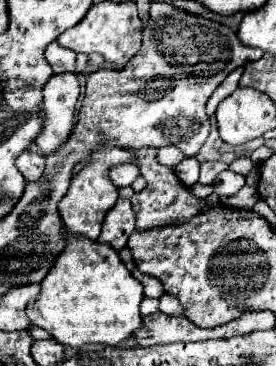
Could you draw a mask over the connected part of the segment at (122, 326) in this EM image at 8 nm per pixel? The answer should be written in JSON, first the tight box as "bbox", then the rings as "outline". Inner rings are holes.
{"bbox":[25,231,143,347],"outline":[[[63,231],[63,241],[67,241],[67,245],[63,247],[63,253],[59,253],[59,259],[55,259],[51,273],[47,273],[47,277],[41,281],[39,297],[31,301],[31,305],[27,305],[25,309],[31,325],[45,329],[53,339],[67,347],[83,347],[87,343],[115,347],[121,341],[129,339],[133,331],[141,327],[139,303],[143,299],[143,285],[127,271],[117,251],[111,249],[107,243],[91,241],[87,237],[71,235],[67,231]]]}

